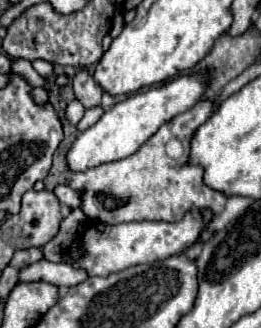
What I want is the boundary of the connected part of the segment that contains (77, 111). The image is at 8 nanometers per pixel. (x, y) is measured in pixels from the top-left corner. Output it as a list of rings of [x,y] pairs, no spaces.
[[[71,101],[71,103],[69,103],[69,107],[67,107],[67,119],[69,119],[73,125],[77,125],[77,123],[81,121],[83,113],[85,113],[85,107],[83,107],[79,101]]]

